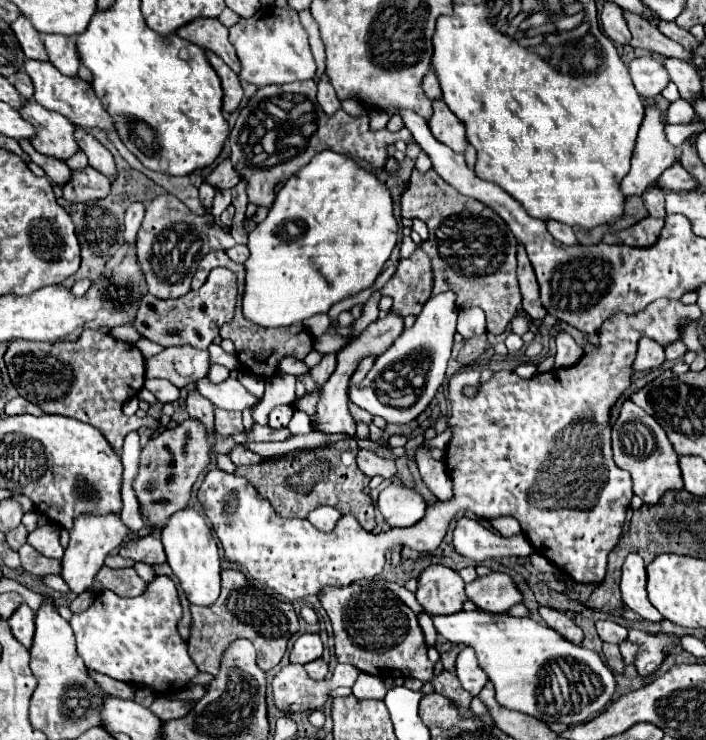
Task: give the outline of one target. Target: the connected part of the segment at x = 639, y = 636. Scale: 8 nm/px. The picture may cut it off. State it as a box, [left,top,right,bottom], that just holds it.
[628,629,668,675]

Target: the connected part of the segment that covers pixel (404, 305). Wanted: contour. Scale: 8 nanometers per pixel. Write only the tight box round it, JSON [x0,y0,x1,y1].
[380,247,432,315]

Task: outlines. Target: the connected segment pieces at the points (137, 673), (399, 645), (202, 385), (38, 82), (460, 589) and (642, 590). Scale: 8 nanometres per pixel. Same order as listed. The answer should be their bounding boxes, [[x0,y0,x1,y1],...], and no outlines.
[[70,575,200,695],[318,583,476,719],[194,377,258,411],[24,59,114,131],[416,563,468,615],[620,553,662,621]]

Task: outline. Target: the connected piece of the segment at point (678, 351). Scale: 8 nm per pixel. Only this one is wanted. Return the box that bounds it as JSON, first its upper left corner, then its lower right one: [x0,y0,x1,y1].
[664,341,686,361]

